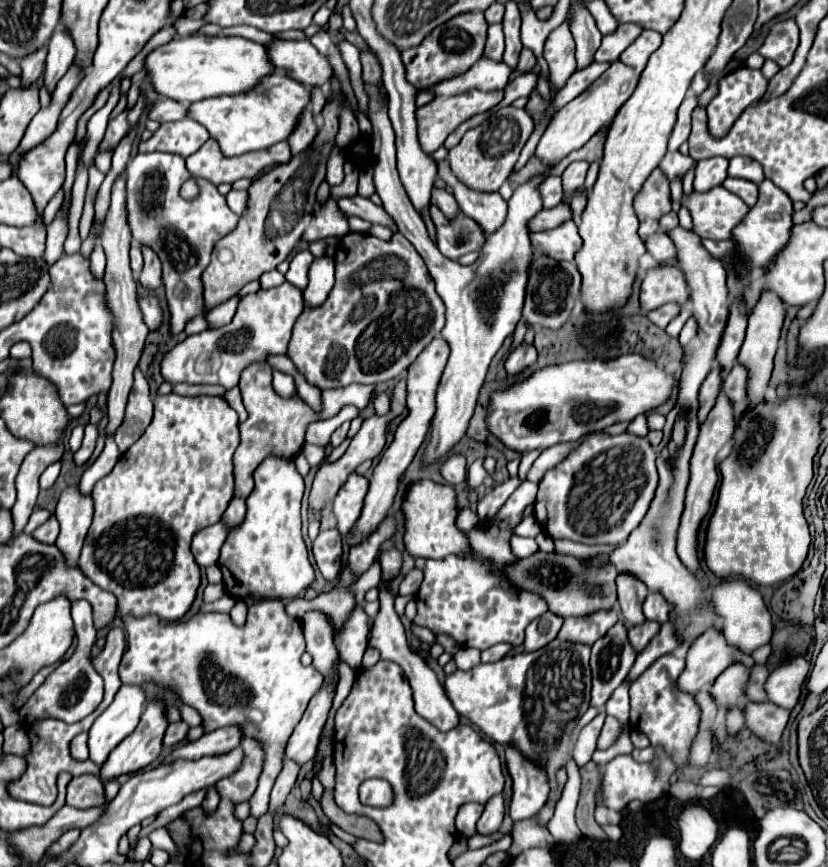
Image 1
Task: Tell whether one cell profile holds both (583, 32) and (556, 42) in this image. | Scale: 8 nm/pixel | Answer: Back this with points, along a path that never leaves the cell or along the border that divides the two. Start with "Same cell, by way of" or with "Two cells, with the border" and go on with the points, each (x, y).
Two cells, with the border (570, 14), (570, 30), (575, 40), (575, 57), (577, 62), (577, 68), (575, 69), (575, 72)

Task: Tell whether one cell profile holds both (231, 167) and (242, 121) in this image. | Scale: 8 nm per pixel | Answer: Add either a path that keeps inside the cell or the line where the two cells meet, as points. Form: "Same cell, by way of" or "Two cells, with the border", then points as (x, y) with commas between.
Two cells, with the border (210, 138), (213, 138), (219, 144), (222, 154), (225, 154), (227, 157), (241, 156), (254, 150), (269, 149), (270, 146), (277, 145), (278, 142)

